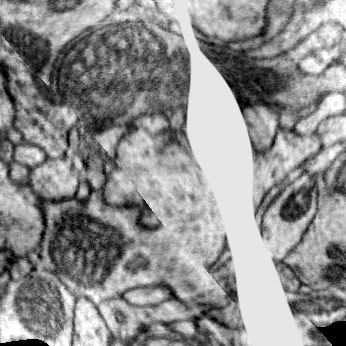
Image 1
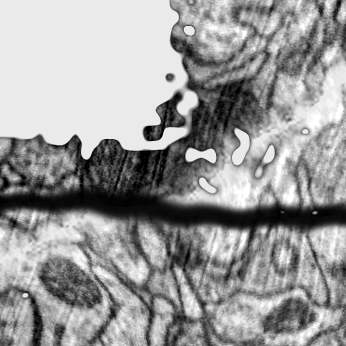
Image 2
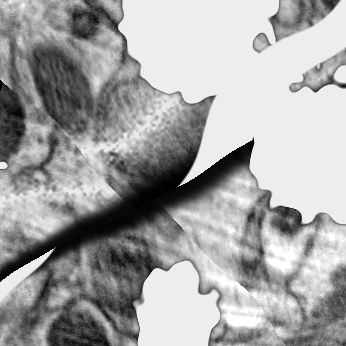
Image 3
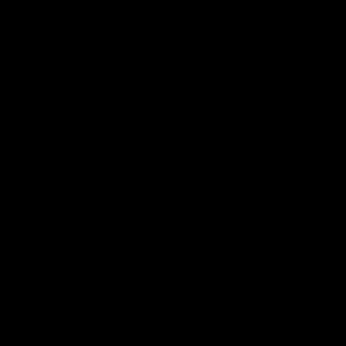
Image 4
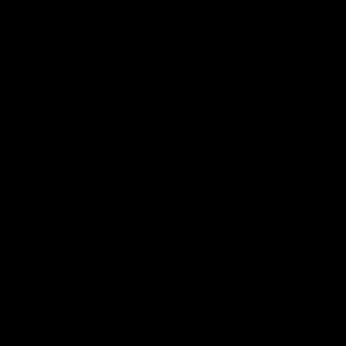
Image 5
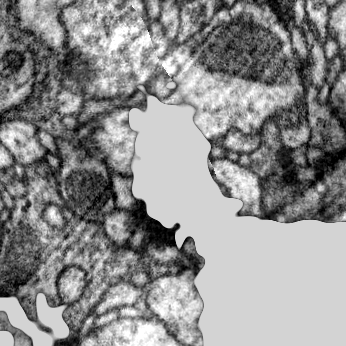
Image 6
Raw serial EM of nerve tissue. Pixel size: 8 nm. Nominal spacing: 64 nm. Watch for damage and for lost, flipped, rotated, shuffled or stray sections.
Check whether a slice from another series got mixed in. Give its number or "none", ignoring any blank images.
6

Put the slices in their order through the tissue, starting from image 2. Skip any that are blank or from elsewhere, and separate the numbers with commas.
2, 3, 1

